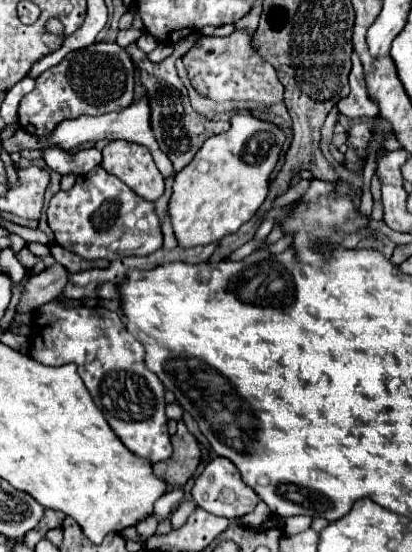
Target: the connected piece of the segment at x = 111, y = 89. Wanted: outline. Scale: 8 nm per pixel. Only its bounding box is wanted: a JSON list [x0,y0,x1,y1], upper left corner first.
[19,43,135,137]

